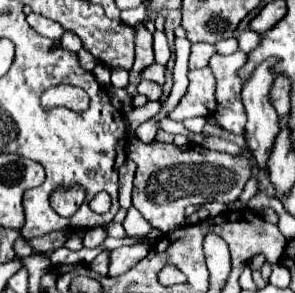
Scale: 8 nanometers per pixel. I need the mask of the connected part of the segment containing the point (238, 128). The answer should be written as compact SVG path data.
M235 52L229 56L215 54L209 62L216 79L215 118L223 130L229 130L233 134L243 134L247 122L247 114L241 102L241 78L237 74L237 70L245 66L245 62L245 52Z

